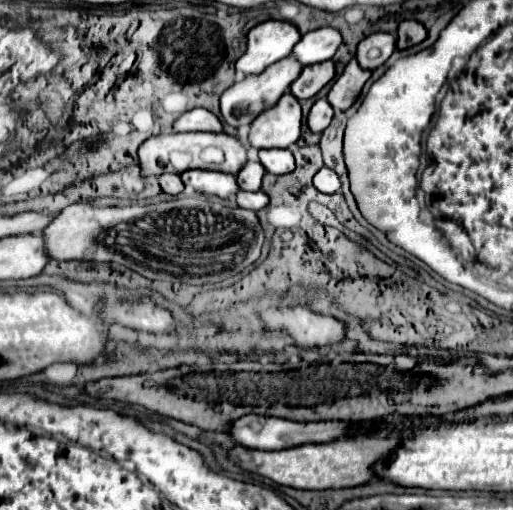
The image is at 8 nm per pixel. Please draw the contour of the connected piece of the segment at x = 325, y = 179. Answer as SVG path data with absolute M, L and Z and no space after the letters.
M323 167L315 177L313 177L313 185L321 191L321 193L337 193L341 189L341 181L339 175L333 169Z

